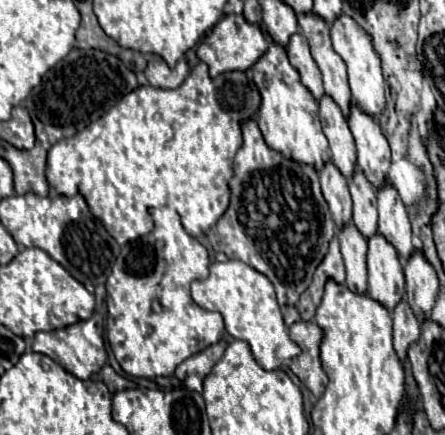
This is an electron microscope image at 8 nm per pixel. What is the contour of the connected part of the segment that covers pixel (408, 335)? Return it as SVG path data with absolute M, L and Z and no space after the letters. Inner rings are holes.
M406 298L394 306L392 318L394 318L394 350L398 352L400 360L406 360L408 346L416 342L420 336L420 320L416 318L416 314L412 314L412 308L408 306Z

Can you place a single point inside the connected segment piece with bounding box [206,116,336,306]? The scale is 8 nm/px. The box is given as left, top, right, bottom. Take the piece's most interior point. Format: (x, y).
(277, 221)

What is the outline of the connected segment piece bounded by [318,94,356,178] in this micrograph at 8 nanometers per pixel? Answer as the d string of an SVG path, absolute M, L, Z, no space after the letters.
M326 94L320 98L318 104L320 104L320 122L330 142L332 162L340 168L340 172L346 178L350 178L356 170L356 146L346 116L342 114L340 106L336 106L336 102Z

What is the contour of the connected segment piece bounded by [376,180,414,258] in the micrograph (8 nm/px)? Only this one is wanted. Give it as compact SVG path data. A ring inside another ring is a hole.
M390 180L376 192L378 198L378 230L388 238L388 242L398 250L402 258L408 258L414 250L412 246L412 228L406 214L404 202L400 202L400 194Z

